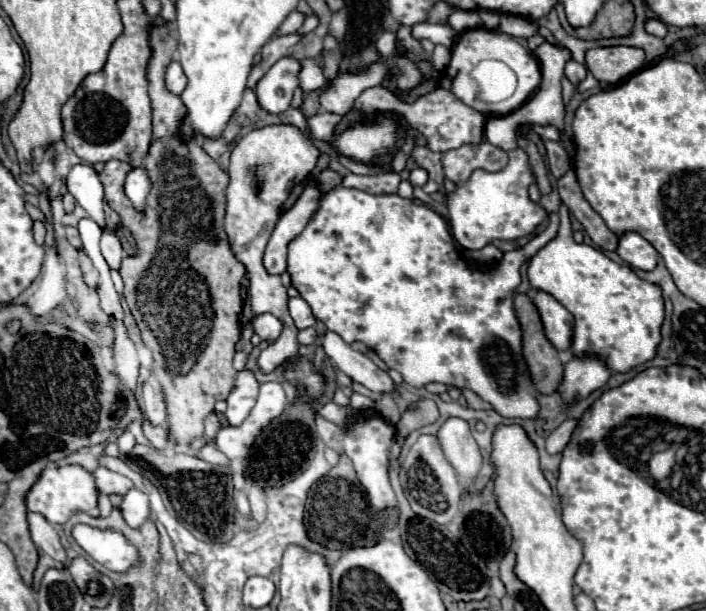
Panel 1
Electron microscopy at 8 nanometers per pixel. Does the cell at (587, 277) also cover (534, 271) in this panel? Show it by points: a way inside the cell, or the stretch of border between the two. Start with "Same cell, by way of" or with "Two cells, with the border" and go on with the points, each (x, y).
Same cell, by way of (587, 282), (559, 268), (544, 281)

